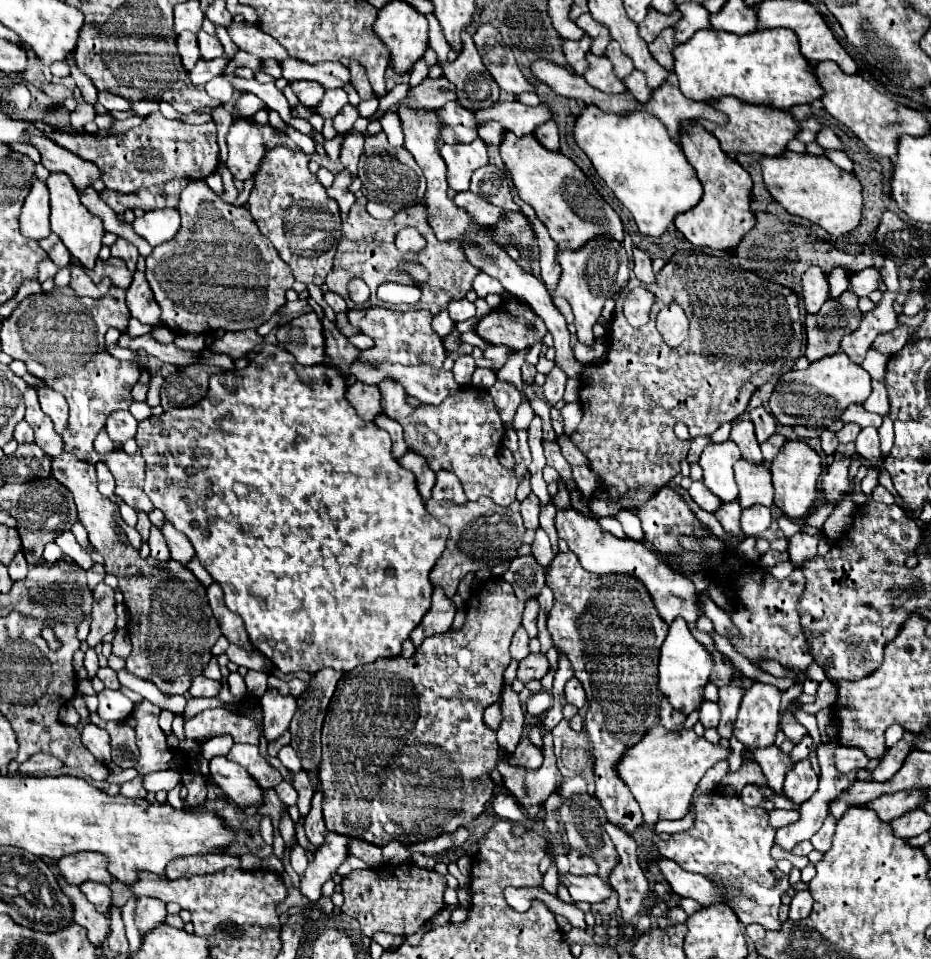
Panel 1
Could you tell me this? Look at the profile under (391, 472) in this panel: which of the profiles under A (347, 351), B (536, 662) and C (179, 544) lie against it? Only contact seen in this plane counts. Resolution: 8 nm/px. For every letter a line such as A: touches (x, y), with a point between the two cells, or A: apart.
A: touches (330, 365)
B: apart
C: touches (183, 533)

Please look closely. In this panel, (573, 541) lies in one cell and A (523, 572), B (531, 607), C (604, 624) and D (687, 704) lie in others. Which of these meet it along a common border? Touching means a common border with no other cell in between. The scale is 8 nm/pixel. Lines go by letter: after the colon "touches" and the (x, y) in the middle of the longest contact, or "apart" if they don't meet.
A: apart
B: apart
C: touches (622, 573)
D: touches (698, 640)

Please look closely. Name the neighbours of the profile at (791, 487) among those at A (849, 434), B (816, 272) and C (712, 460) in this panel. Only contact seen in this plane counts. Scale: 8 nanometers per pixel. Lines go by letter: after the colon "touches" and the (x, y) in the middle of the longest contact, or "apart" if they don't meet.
A: apart
B: apart
C: apart

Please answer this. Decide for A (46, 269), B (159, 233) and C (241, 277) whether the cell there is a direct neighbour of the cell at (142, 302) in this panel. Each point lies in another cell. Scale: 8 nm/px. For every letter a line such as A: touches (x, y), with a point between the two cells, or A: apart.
A: apart
B: apart
C: touches (153, 295)

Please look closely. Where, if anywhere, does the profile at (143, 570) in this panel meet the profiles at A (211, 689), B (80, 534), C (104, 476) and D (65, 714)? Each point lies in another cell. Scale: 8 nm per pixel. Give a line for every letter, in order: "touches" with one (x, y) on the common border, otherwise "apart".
A: touches (192, 681)
B: touches (86, 532)
C: touches (97, 483)
D: apart

